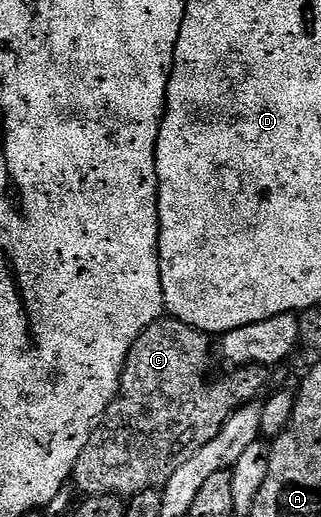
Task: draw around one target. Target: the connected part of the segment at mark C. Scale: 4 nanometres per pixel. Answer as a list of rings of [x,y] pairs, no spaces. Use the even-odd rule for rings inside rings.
[[[162,316],[157,322],[147,326],[142,332],[142,336],[138,336],[138,340],[134,340],[130,352],[126,356],[126,364],[120,377],[120,393],[116,395],[116,399],[109,404],[100,421],[92,429],[90,440],[86,440],[86,448],[82,448],[82,454],[78,456],[78,460],[72,469],[71,481],[74,486],[76,482],[77,488],[82,492],[81,495],[110,494],[113,496],[131,496],[142,492],[144,489],[163,488],[170,480],[170,476],[174,476],[174,472],[178,472],[178,468],[182,468],[182,464],[186,464],[186,460],[190,460],[190,456],[194,456],[194,452],[198,452],[198,448],[208,444],[218,434],[222,424],[237,408],[247,405],[257,397],[256,393],[268,382],[269,371],[262,366],[246,366],[233,369],[228,372],[232,374],[226,375],[225,378],[215,378],[212,375],[212,350],[214,354],[213,339],[205,334],[203,330],[194,328],[190,324],[171,316]]]

